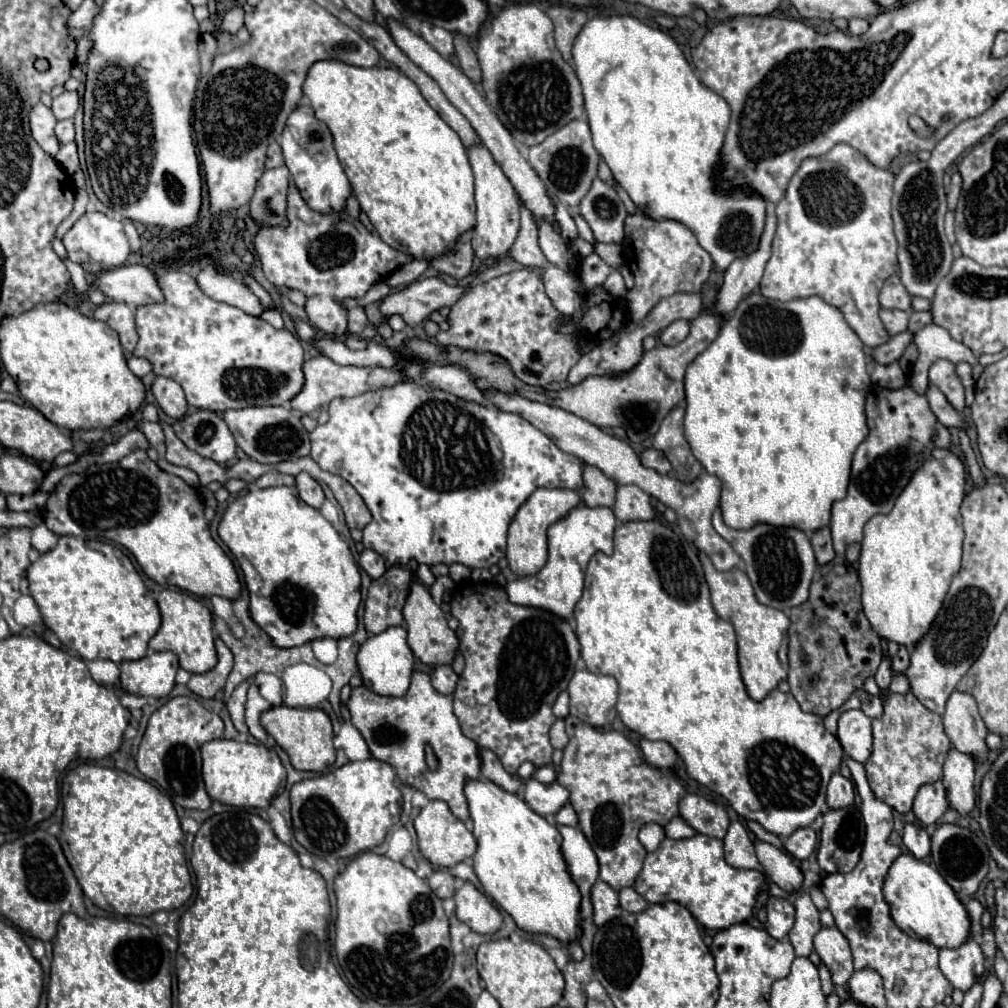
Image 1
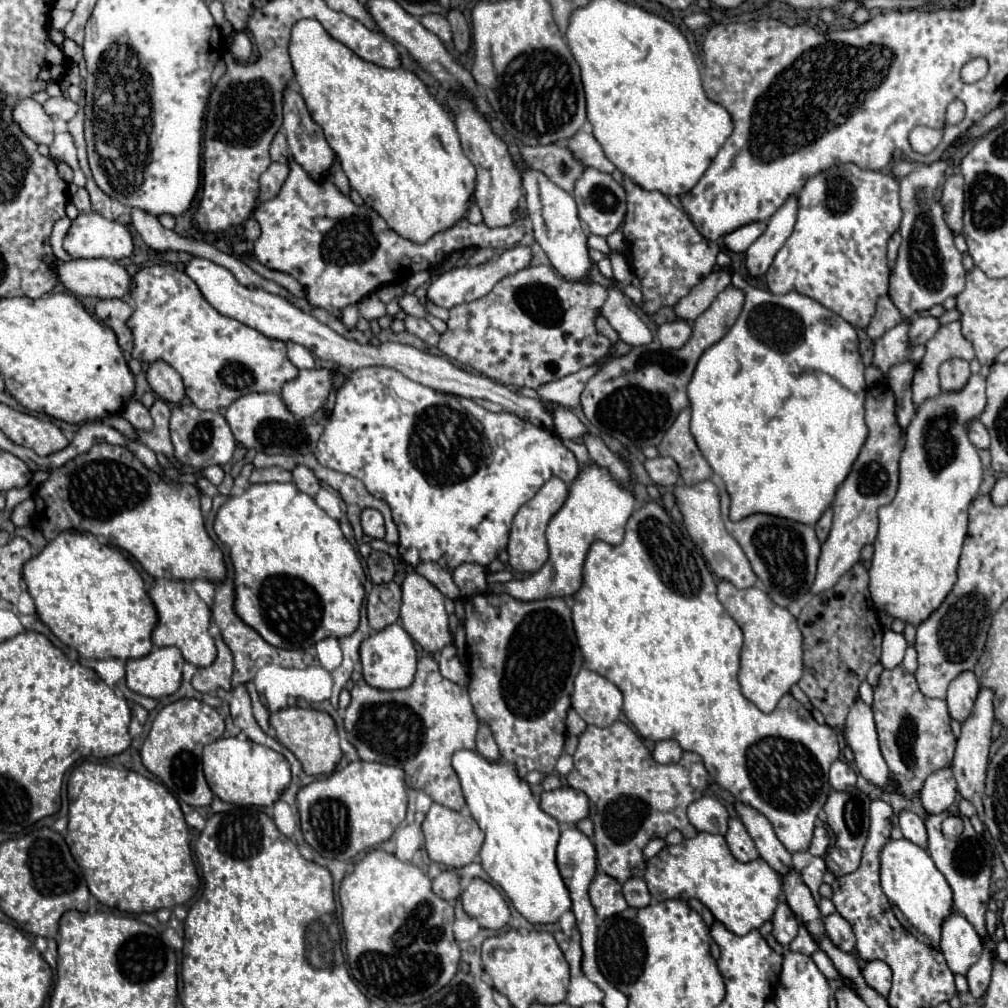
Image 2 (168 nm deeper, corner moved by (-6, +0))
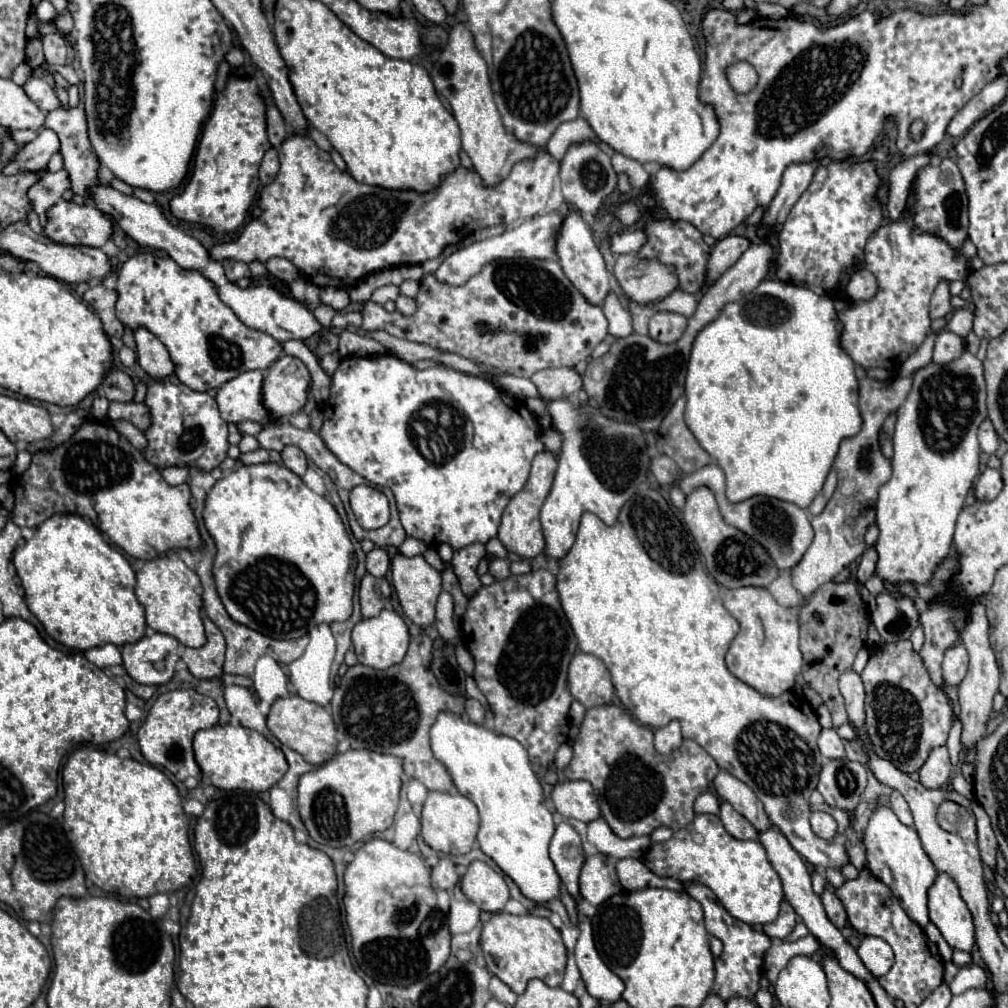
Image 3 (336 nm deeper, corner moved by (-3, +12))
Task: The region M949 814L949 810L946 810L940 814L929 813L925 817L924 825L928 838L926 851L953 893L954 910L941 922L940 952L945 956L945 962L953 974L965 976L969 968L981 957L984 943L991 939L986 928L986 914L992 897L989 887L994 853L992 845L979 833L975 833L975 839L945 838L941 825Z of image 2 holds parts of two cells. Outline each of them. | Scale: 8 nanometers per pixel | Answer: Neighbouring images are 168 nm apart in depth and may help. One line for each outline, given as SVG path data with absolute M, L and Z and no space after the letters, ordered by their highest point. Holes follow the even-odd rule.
M946 810L940 814L929 813L925 817L924 825L928 838L926 851L929 852L933 863L951 888L954 910L967 918L967 921L973 925L975 932L978 933L982 943L986 943L991 939L986 928L986 914L988 913L987 905L990 897L992 897L989 887L993 872L993 847L979 833L975 833L975 839L945 838L941 832L941 825L949 814L949 810Z
M957 910L941 922L940 952L953 974L965 976L981 957L983 946L973 925Z

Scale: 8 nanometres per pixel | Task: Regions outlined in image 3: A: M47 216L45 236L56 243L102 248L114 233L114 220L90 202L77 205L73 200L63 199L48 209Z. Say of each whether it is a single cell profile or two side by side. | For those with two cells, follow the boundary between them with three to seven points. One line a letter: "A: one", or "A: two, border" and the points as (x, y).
A: one

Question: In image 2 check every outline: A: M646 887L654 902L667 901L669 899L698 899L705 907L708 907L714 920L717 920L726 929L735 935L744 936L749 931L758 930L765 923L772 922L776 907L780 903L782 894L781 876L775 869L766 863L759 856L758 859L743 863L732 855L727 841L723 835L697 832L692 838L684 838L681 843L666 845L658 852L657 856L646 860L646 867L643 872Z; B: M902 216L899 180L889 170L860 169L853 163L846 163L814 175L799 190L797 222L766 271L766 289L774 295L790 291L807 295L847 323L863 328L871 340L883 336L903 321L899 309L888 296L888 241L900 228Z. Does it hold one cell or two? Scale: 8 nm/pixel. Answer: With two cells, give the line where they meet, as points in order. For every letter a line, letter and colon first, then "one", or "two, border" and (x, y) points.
A: one
B: two, border (887, 296), (882, 295), (876, 300), (872, 317), (865, 329)

